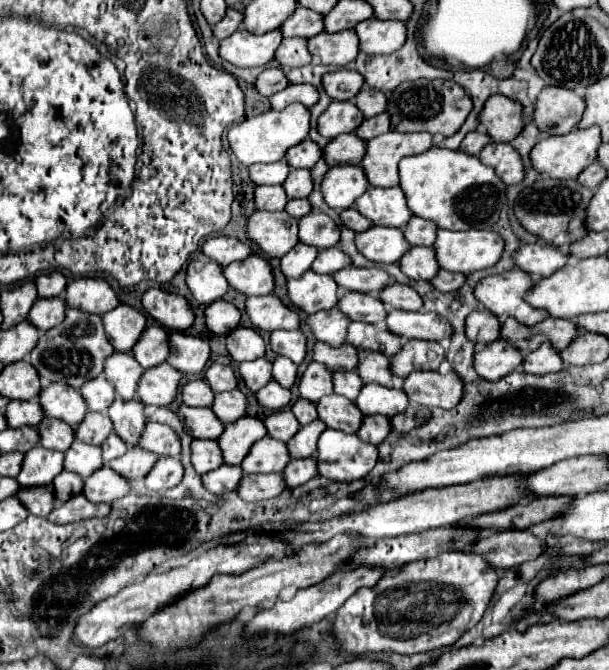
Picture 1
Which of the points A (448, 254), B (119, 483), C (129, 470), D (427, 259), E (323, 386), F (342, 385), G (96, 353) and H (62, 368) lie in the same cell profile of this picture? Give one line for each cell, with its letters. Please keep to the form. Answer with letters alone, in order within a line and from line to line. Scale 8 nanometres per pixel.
A
B
C
D
E
F
G H

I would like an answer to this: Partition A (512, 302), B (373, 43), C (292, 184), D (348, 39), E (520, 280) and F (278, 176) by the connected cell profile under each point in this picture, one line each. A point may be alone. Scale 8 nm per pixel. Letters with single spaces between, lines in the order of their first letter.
A E
B
C
D
F

